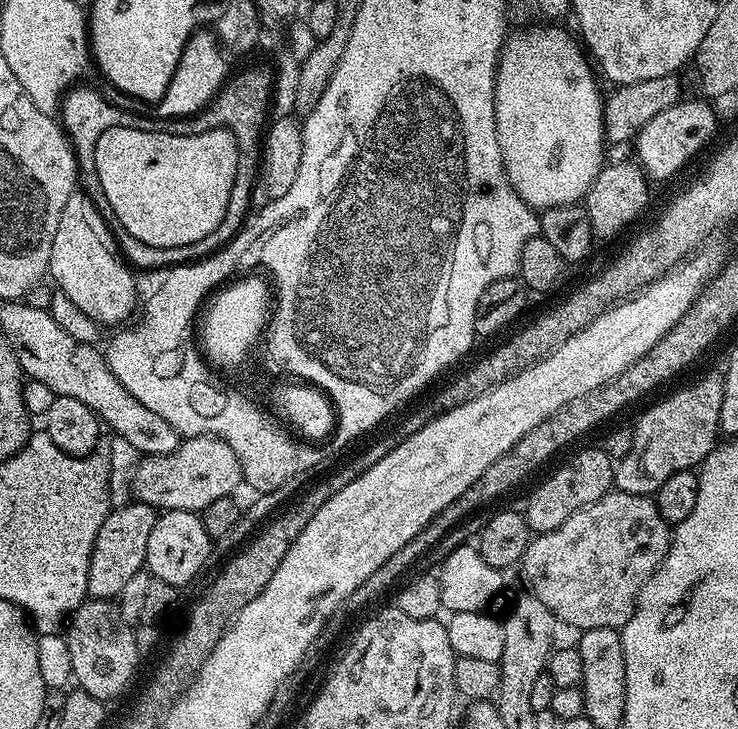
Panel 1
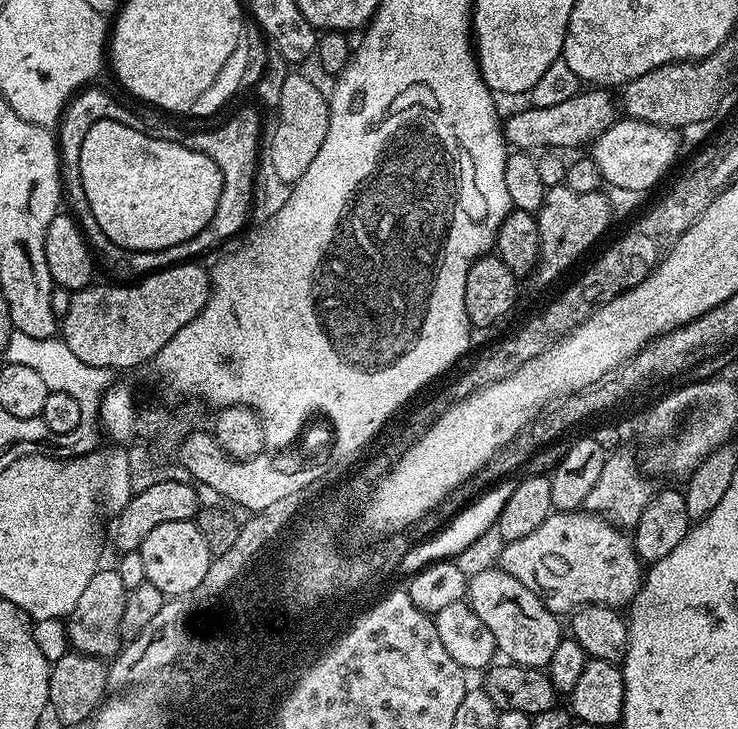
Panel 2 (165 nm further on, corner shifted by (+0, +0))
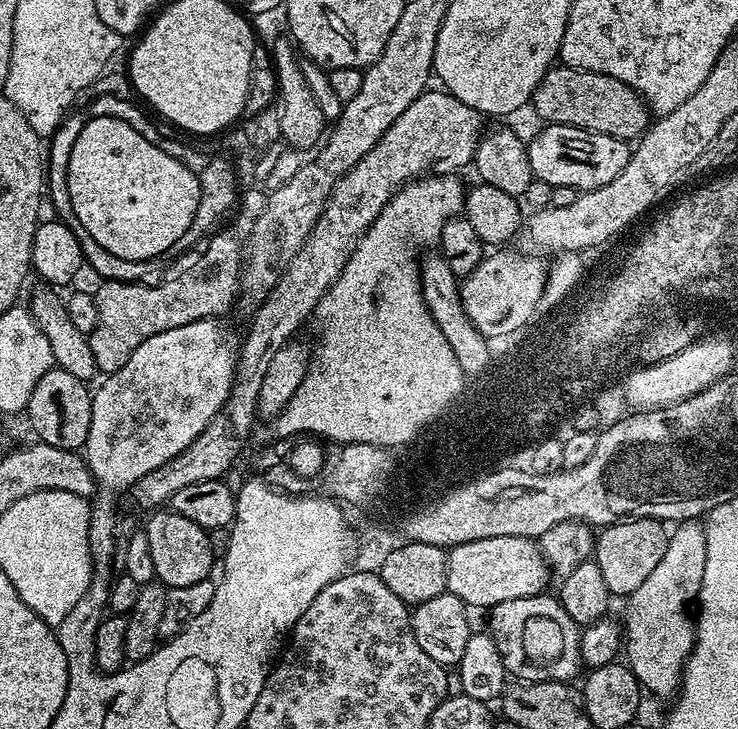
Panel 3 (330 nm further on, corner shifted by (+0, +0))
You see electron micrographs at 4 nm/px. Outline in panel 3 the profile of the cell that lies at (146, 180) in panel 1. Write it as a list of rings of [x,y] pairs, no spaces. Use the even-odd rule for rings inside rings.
[[[112,117],[85,119],[81,133],[73,144],[68,170],[69,194],[74,214],[86,228],[90,238],[110,255],[126,260],[148,260],[163,252],[186,234],[200,198],[199,178],[178,158],[171,157],[151,142],[146,142],[137,130]]]

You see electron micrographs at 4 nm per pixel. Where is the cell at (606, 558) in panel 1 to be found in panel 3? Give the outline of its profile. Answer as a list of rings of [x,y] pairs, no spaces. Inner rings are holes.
[[[527,536],[478,538],[474,542],[456,544],[447,549],[447,553],[447,591],[453,592],[472,610],[490,610],[498,602],[510,602],[510,598],[541,595],[550,577],[550,569],[540,555],[537,541]]]

